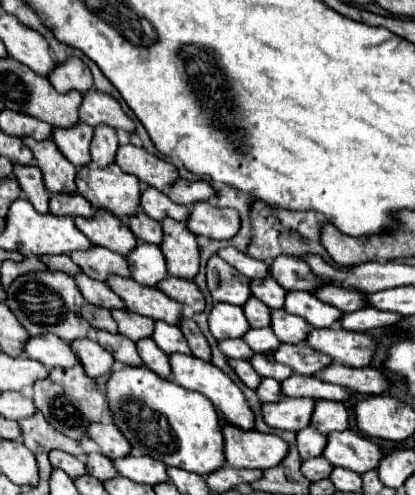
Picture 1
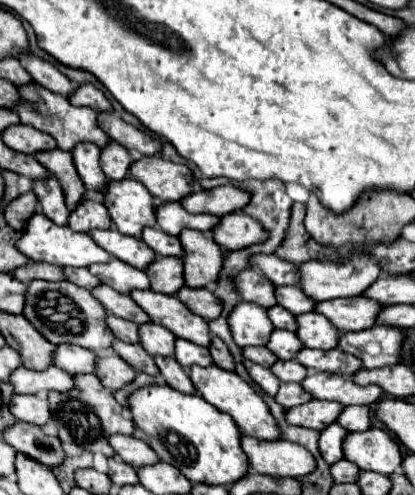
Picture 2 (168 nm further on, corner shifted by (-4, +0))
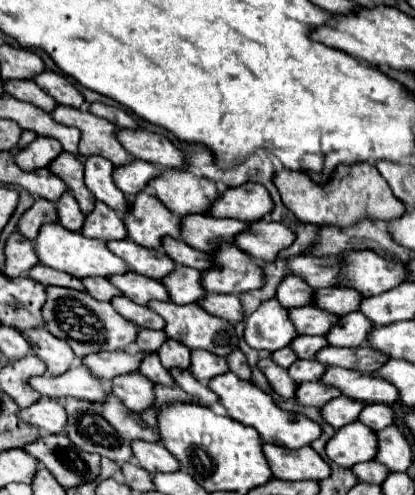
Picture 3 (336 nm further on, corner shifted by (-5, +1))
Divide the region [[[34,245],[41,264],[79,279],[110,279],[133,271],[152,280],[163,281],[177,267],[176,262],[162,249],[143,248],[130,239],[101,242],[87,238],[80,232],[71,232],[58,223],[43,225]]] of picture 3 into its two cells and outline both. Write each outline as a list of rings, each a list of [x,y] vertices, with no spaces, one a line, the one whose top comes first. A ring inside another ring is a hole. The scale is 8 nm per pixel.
[[[49,223],[39,229],[39,235],[34,240],[39,262],[54,270],[67,272],[67,275],[79,279],[110,279],[116,275],[126,274],[130,271],[124,260],[109,251],[106,242],[87,238],[80,232],[71,232],[61,224]]]
[[[130,239],[106,242],[106,245],[110,252],[129,265],[130,271],[152,280],[163,281],[177,267],[162,249],[143,248]]]

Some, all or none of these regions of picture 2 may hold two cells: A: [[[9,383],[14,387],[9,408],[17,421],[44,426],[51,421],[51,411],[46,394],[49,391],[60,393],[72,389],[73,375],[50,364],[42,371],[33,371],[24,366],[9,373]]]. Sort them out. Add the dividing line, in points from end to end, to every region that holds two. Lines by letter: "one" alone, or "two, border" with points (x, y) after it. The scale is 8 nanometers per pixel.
A: two, border (15, 393), (29, 393), (43, 394)

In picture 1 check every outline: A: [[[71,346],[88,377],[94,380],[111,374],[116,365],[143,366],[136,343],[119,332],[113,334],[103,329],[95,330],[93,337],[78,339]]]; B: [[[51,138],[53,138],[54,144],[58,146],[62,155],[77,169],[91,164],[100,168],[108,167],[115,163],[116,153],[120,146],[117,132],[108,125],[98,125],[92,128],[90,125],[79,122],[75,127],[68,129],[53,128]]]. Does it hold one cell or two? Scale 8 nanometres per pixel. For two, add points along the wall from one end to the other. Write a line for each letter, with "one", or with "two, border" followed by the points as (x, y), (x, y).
A: two, border (93, 336), (113, 356), (116, 364)
B: two, border (93, 128), (89, 144), (91, 163)

